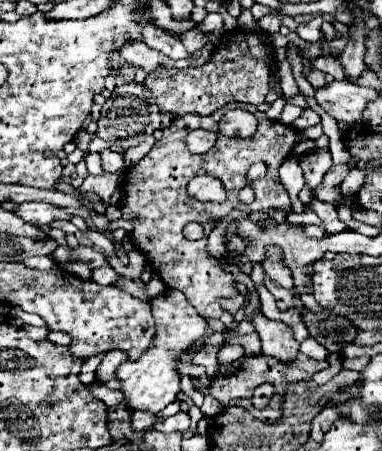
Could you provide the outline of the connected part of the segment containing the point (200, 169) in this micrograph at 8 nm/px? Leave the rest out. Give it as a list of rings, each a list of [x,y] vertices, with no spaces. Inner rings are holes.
[[[215,112],[211,116],[185,114],[175,118],[173,124],[163,130],[163,138],[155,142],[151,152],[139,164],[135,164],[135,168],[131,170],[131,176],[123,182],[121,212],[123,212],[123,218],[131,220],[135,226],[133,230],[135,248],[139,248],[145,254],[145,258],[149,260],[149,266],[165,282],[165,286],[181,290],[203,318],[219,318],[225,324],[225,328],[231,330],[231,328],[237,328],[237,322],[233,320],[233,314],[225,312],[219,306],[219,298],[233,298],[239,292],[233,286],[235,282],[233,276],[223,272],[219,260],[207,252],[209,224],[213,220],[221,220],[233,208],[239,208],[245,212],[253,212],[253,210],[267,212],[269,208],[291,210],[287,190],[279,184],[279,166],[289,156],[293,146],[301,140],[301,134],[295,128],[285,126],[281,122],[273,122],[263,114],[263,118],[259,118],[257,132],[251,138],[227,138],[219,134],[215,146],[207,154],[191,154],[185,146],[185,136],[195,128],[209,128],[217,132],[217,124],[221,116],[223,114]],[[255,162],[263,162],[267,166],[267,174],[259,180],[249,182],[247,170]],[[201,174],[215,176],[223,182],[227,190],[227,200],[223,204],[201,202],[187,194],[189,180]],[[243,186],[251,186],[255,192],[255,200],[251,202],[251,206],[241,204],[237,198]],[[187,222],[199,222],[205,228],[205,236],[197,242],[185,240],[181,230]]]

